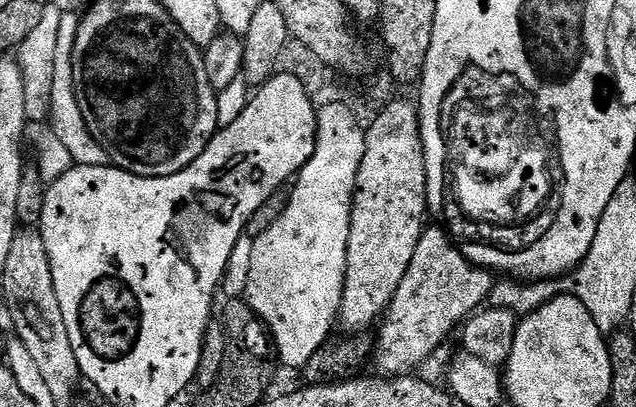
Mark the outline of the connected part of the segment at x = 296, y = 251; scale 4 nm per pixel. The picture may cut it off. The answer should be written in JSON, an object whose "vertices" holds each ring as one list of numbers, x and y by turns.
{"vertices":[[344,104,325,105,324,108,318,109,317,112,318,136,316,137,316,149,312,153,312,157,302,166,301,171,298,172,296,178,293,180,292,188,294,187,294,192,291,193,290,200,288,200,286,203,286,208,284,208,283,211,279,213,278,220,276,220,275,223,272,224,271,227,263,233,262,236,257,236,257,238,254,239,254,248,252,249,252,265,251,268,248,269,248,283,246,285,246,293,244,296,245,302,250,304,250,307,258,315,259,319,261,319,262,322,266,324,266,330,273,342,274,349,277,358,280,360,281,366,283,363,283,365,286,367,298,367,298,369,306,368,306,366,308,365,308,361,312,358,312,356,314,356,317,351,320,351,323,347,327,346,328,340,331,338,331,336,329,337,330,330,333,329,334,323,336,327,336,320,339,318,340,312,342,310,342,286,344,285,344,277,346,276,346,250,348,249,350,209,353,203,353,193,354,186,356,185,357,170,360,169,360,163,364,158,364,149,366,148,366,133,364,131,361,131,359,126,356,125,356,119,352,117,352,113,350,113,349,110,345,108]]}

